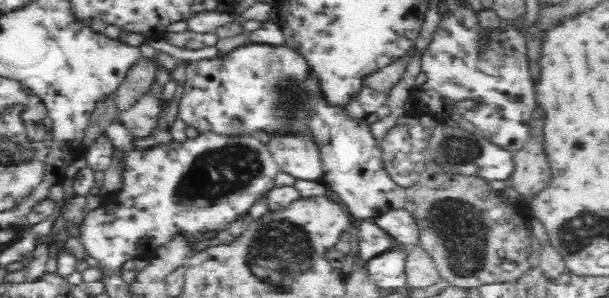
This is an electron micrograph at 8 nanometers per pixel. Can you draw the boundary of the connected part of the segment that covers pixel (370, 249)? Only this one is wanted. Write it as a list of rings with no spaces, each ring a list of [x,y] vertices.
[[[372,219],[358,225],[359,256],[368,261],[396,245],[393,237]]]

